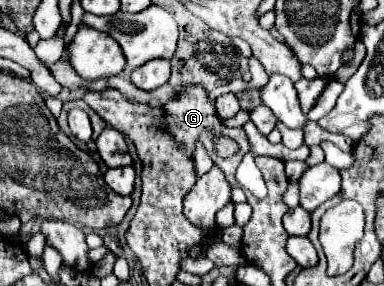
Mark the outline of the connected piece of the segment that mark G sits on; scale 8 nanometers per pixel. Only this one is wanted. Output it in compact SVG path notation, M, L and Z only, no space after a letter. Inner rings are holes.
M182 87L182 89L180 89L180 97L178 97L176 101L166 103L164 109L166 109L166 117L168 117L168 131L172 131L172 137L180 143L180 147L182 147L188 155L192 155L192 153L194 153L194 141L196 141L196 139L202 139L202 143L204 143L204 147L208 149L208 153L210 153L214 165L218 165L218 167L224 171L228 183L230 183L232 187L240 187L240 183L236 181L234 175L236 175L236 167L240 165L242 157L250 151L250 141L248 141L244 129L230 129L230 127L224 127L224 125L220 123L220 119L216 117L216 109L212 107L212 103L210 103L208 97L206 97L206 89L204 89L204 87ZM216 135L224 135L224 137L230 137L232 141L236 141L236 143L238 143L238 153L234 153L232 157L226 157L226 159L220 157L220 155L216 153L216 149L212 147L212 139L214 139Z

